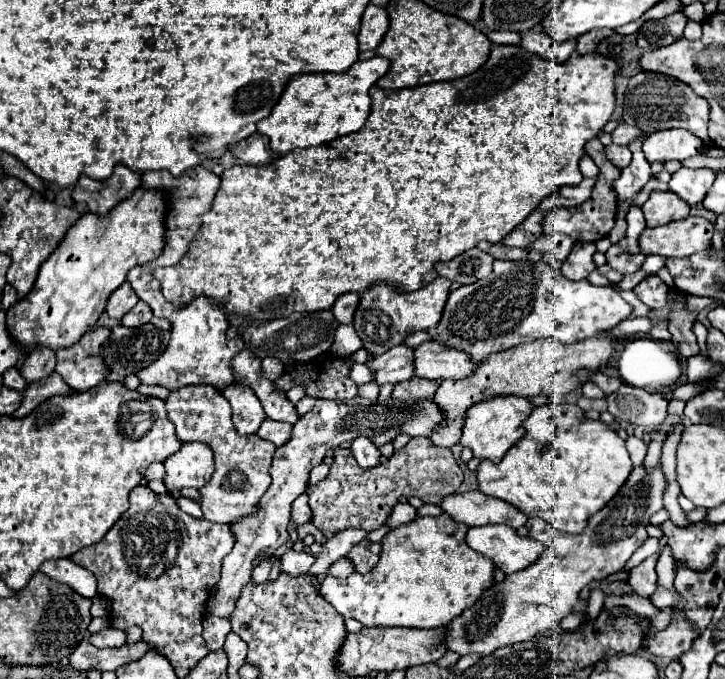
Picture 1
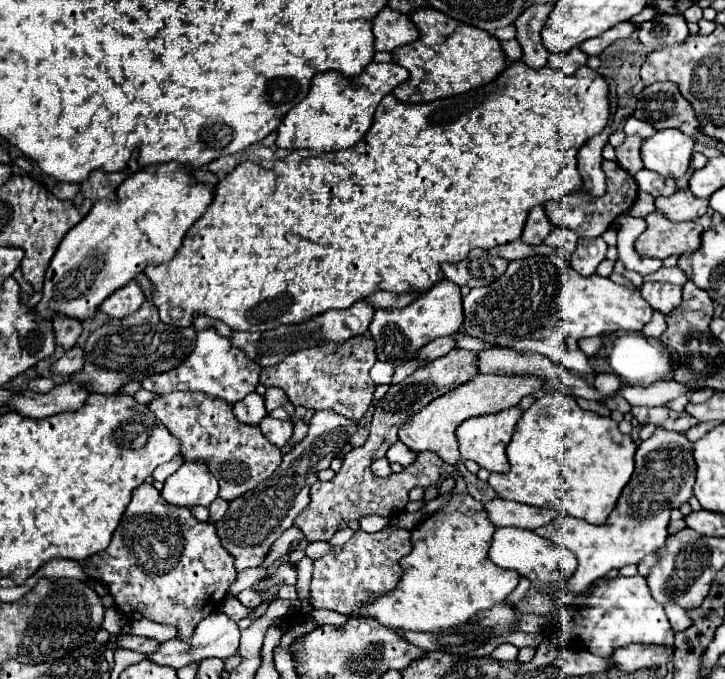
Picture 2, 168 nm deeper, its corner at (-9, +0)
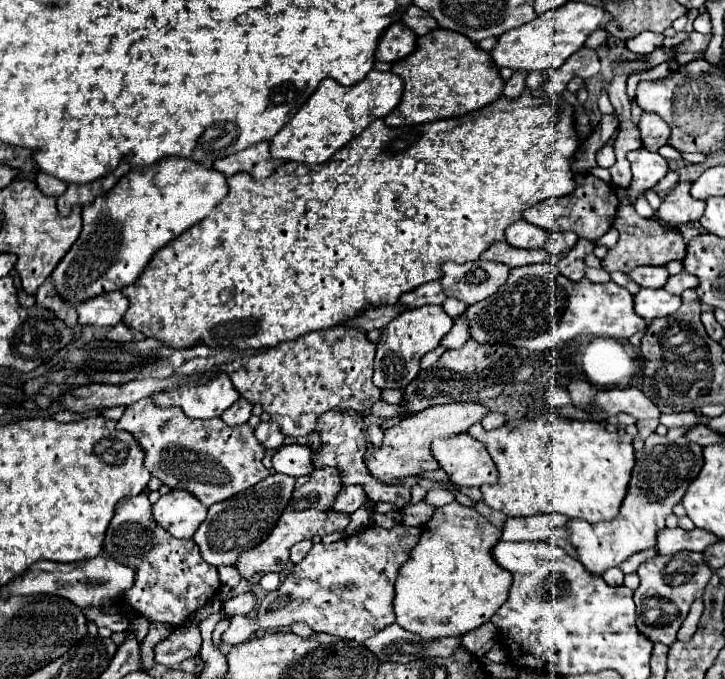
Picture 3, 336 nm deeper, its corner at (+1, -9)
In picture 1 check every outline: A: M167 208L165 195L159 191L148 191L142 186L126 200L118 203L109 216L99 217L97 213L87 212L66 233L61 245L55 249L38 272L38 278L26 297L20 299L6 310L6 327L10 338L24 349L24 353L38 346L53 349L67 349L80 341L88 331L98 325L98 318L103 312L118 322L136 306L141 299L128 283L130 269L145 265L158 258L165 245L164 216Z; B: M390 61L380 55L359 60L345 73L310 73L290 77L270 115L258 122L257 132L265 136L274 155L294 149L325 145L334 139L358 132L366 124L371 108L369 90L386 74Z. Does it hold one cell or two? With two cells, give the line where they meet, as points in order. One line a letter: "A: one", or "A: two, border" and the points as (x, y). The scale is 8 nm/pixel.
A: two, border (127, 280), (107, 299), (105, 311)
B: one

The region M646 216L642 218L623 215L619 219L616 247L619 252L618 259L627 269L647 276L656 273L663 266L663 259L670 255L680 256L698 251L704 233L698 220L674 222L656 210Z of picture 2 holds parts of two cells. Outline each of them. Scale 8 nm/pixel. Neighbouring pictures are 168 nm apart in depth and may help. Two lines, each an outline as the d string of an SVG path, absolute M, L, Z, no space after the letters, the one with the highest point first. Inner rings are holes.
M656 210L646 216L646 229L635 240L635 252L641 257L663 260L670 257L670 255L680 256L684 255L684 253L698 251L702 241L702 233L704 233L704 229L698 220L674 222Z
M623 215L619 219L616 247L618 259L631 271L636 271L641 276L656 273L663 266L663 260L641 257L635 252L635 240L646 229L645 218Z

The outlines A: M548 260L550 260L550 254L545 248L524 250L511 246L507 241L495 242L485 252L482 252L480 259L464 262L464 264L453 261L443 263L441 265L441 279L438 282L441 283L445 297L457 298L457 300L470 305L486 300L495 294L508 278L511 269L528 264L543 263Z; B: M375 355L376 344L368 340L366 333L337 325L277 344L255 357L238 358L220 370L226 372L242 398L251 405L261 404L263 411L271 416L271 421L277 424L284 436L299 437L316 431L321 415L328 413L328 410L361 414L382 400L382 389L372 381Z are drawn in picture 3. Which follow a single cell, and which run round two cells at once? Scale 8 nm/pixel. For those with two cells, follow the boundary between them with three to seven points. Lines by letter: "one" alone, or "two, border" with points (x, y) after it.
A: two, border (480, 259), (500, 262), (512, 268)
B: one

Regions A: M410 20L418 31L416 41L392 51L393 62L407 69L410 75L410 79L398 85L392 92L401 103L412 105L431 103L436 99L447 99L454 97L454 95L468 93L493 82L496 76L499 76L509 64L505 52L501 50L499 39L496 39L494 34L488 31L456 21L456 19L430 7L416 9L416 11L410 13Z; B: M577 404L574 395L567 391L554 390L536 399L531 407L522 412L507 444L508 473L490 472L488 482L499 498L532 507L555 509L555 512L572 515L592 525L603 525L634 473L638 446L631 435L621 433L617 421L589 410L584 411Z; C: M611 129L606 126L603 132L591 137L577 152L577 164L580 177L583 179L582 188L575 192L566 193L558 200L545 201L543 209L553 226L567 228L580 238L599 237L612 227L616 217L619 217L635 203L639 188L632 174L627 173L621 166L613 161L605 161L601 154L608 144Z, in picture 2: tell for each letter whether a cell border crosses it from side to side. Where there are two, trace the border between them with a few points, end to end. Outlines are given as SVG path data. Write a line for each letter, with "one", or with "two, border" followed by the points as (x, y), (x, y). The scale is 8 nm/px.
A: one
B: one
C: two, border (603, 159), (601, 163), (605, 178), (603, 193), (600, 196), (595, 196), (581, 188)

